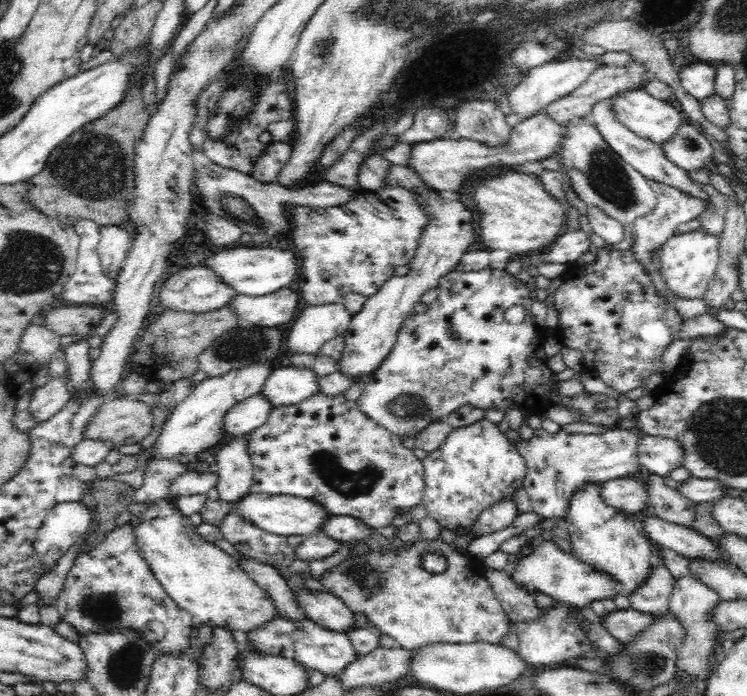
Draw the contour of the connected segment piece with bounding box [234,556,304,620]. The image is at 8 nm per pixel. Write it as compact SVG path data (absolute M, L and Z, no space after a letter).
M244 556L234 559L238 563L238 567L271 596L280 617L286 620L304 619L304 613L294 603L294 595L286 583L286 578L278 570Z

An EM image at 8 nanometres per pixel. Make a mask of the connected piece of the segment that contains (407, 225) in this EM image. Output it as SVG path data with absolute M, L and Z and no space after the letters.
M384 186L376 191L358 194L342 206L308 208L291 206L292 242L298 250L300 270L296 274L298 295L306 306L342 303L348 293L358 293L368 298L394 276L397 266L410 264L416 256L423 228L429 223L424 207L417 202L415 194L401 187Z

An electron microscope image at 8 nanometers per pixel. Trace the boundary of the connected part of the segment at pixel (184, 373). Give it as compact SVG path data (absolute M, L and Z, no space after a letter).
M228 306L198 314L164 310L146 330L140 332L128 366L132 366L131 373L144 376L147 383L170 384L186 380L199 370L197 357L214 340L240 324L238 317Z

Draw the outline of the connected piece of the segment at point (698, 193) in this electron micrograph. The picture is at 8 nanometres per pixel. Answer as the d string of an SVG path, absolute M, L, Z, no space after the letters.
M614 97L594 104L592 110L590 110L589 117L586 118L589 123L592 123L592 125L598 129L598 133L602 135L602 138L608 143L608 146L614 150L614 152L618 153L629 165L632 165L637 171L640 171L646 178L672 186L672 188L676 188L690 196L704 198L706 193L701 190L699 185L690 181L686 171L674 167L674 164L666 159L666 155L664 155L664 151L662 151L662 147L660 147L659 144L641 139L630 131L630 129L624 127L622 123L616 121L614 113L610 111L612 100L614 100Z

